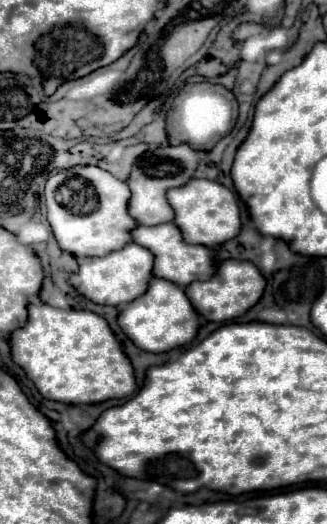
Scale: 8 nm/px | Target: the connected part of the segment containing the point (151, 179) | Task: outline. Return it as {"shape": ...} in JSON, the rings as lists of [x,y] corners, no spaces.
{"shape":[[[187,144],[167,146],[167,148],[159,148],[155,152],[145,152],[143,156],[139,156],[133,164],[131,176],[127,178],[127,184],[129,184],[129,190],[131,190],[127,210],[129,210],[131,218],[135,218],[135,222],[143,224],[143,226],[155,226],[155,224],[171,222],[173,220],[173,210],[167,204],[165,192],[169,188],[187,184],[195,176],[197,164],[199,164],[197,152]]]}

